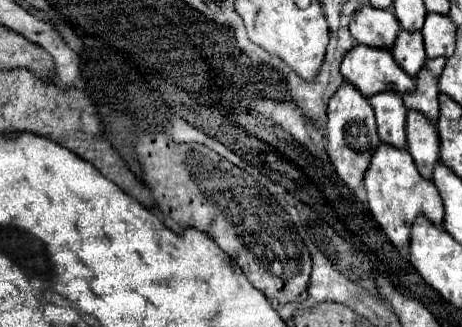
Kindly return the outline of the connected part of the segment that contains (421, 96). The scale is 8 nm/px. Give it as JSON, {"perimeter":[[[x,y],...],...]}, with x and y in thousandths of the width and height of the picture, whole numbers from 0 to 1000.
{"perimeter":[[[942,174],[924,180],[907,229],[898,235],[898,284],[877,284],[872,315],[881,333],[911,339],[929,364],[946,370],[950,358],[950,272],[946,248],[959,223],[963,205],[963,174]]]}

